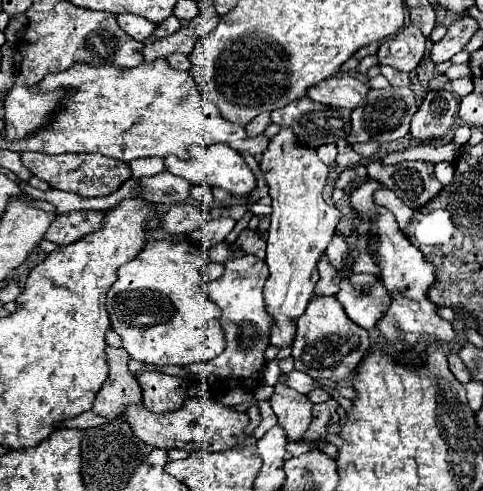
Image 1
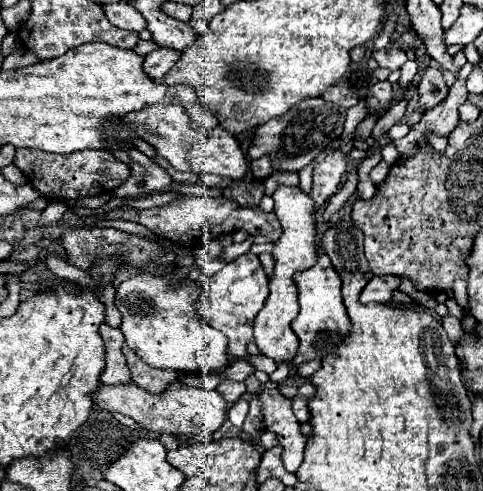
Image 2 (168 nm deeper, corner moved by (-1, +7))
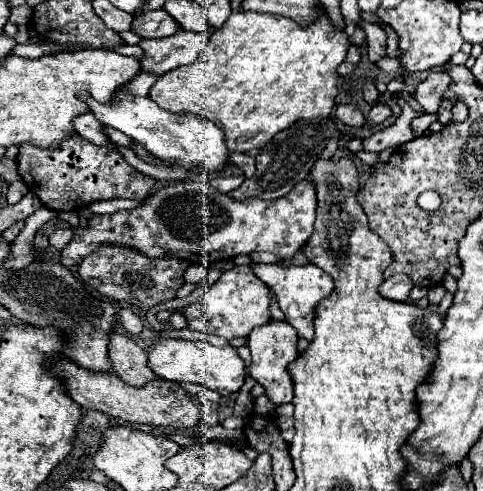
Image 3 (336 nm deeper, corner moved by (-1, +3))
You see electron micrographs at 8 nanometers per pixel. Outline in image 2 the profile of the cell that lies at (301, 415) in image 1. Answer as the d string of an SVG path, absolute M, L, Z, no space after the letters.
M278 388L260 390L256 396L262 402L262 418L266 430L274 432L278 436L278 444L284 448L280 456L284 468L288 472L296 472L296 468L302 464L306 438L300 432L300 422L292 412L292 402L284 398Z

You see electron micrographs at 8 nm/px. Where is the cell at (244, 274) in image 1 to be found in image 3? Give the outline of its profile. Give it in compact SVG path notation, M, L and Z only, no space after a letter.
M246 264L226 270L198 302L184 308L184 316L188 320L190 330L200 330L232 340L238 336L248 336L254 326L266 324L272 318L268 312L268 304L268 286Z

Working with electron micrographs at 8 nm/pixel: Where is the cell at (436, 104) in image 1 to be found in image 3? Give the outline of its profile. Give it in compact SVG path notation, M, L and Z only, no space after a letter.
M436 70L422 84L418 84L414 98L426 112L438 112L442 94L448 88L448 84L450 84L450 76L442 70Z

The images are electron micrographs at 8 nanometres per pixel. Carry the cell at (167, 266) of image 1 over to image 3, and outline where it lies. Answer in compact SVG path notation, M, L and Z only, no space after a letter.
M156 338L146 342L148 342L148 366L156 376L164 380L196 382L196 384L202 384L206 390L220 392L222 396L228 396L240 390L244 384L244 378L246 378L244 362L236 350L216 348L208 342L200 342L200 340L190 342L182 338Z

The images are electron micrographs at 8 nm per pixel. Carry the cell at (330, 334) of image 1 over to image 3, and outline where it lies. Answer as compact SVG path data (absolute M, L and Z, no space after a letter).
M252 264L252 270L256 276L268 284L280 302L280 310L284 312L286 320L298 330L298 336L312 342L314 338L314 318L316 318L316 308L322 300L326 300L332 290L334 290L334 280L316 264L306 264L306 266L276 266L276 264Z

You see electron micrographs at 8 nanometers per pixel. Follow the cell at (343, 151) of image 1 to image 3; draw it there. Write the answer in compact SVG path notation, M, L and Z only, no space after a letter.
M374 104L372 110L370 110L368 116L366 116L366 128L370 128L370 126L380 126L380 124L390 116L390 114L392 114L392 112L390 112L388 106Z

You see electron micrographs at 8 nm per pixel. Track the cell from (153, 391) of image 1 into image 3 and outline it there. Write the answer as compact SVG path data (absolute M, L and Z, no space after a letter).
M112 334L108 344L110 360L114 364L114 372L130 386L146 386L156 380L156 374L148 368L144 348L140 348L132 338L124 334Z

